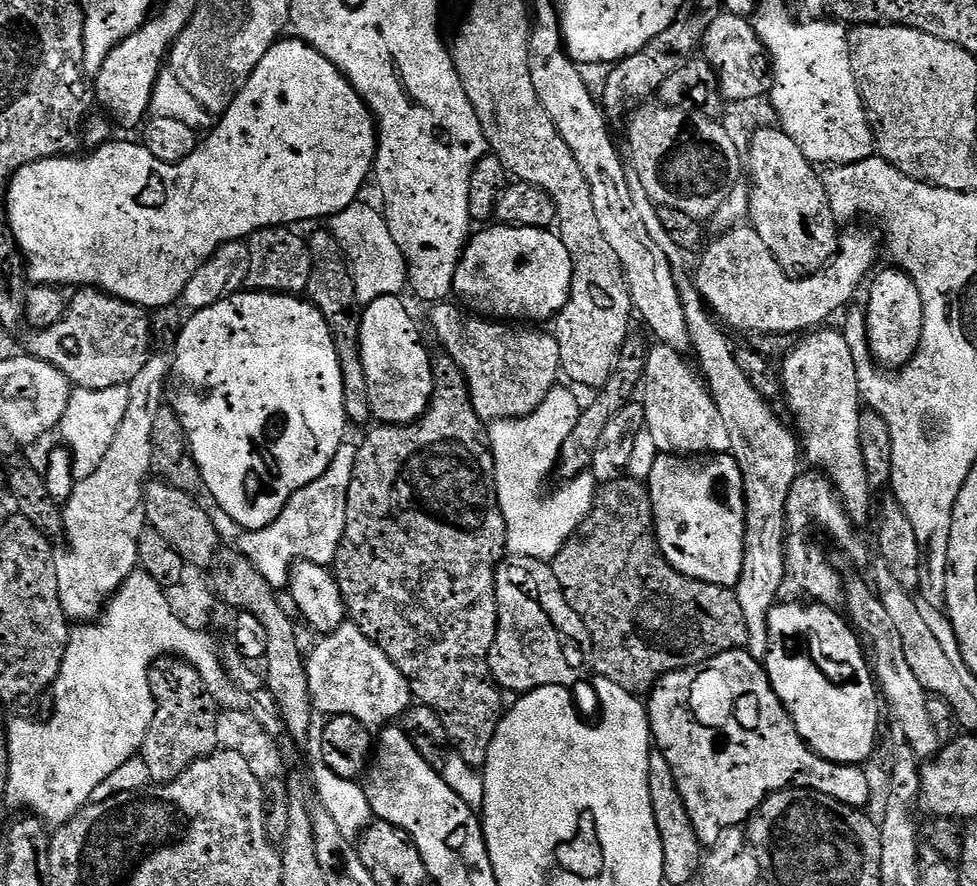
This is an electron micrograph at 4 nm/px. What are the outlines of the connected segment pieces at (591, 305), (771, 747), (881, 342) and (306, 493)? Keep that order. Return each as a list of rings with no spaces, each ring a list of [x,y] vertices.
[[[591,197],[586,198],[583,211],[575,211],[572,216],[560,216],[558,220],[558,235],[571,256],[572,269],[572,297],[568,304],[555,317],[554,335],[560,347],[560,367],[563,375],[569,376],[576,384],[585,384],[592,390],[599,390],[610,378],[616,362],[620,359],[620,348],[630,336],[628,323],[634,320],[634,309],[629,286],[624,276],[624,269],[619,264],[619,258],[608,246],[603,237],[598,217],[594,212]]]
[[[748,650],[719,652],[704,664],[666,674],[647,697],[646,707],[650,735],[655,747],[663,752],[672,768],[680,797],[684,799],[690,822],[701,845],[712,846],[721,832],[743,825],[767,796],[781,792],[796,781],[799,787],[833,796],[838,802],[861,809],[872,796],[872,788],[868,785],[868,776],[863,767],[832,764],[829,768],[804,743],[804,739],[796,733],[784,703],[774,694],[763,663],[755,660]]]
[[[895,266],[887,267],[881,267],[875,273],[876,285],[868,296],[868,346],[881,365],[899,370],[920,350],[920,339],[924,329],[924,307],[916,283],[910,279],[907,272],[901,272]]]
[[[351,442],[341,444],[334,454],[330,466],[313,484],[298,490],[282,510],[273,524],[262,530],[241,531],[238,551],[253,564],[255,570],[275,590],[289,587],[289,576],[294,564],[301,560],[317,559],[316,536],[328,536],[329,549],[340,547],[340,540],[346,530],[346,510],[348,509],[348,491],[356,465],[358,446]]]

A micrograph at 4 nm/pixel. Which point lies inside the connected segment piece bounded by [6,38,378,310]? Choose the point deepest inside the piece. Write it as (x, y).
(298, 143)

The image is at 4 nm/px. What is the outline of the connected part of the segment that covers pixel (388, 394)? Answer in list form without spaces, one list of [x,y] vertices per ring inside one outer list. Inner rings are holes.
[[[399,295],[375,298],[363,309],[364,317],[360,320],[360,368],[364,371],[362,382],[368,387],[372,415],[384,426],[414,423],[427,412],[432,400],[434,360],[428,357],[428,352],[420,341],[420,332],[415,328],[416,320],[408,313],[402,300]]]

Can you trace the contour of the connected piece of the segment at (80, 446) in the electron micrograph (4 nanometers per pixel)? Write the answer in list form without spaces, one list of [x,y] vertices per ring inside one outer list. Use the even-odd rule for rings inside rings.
[[[107,387],[106,390],[86,391],[75,389],[67,406],[63,422],[60,424],[59,433],[72,454],[72,472],[77,480],[86,478],[98,470],[102,458],[106,458],[108,448],[112,446],[114,438],[121,431],[123,420],[130,414],[131,389],[122,387]]]

